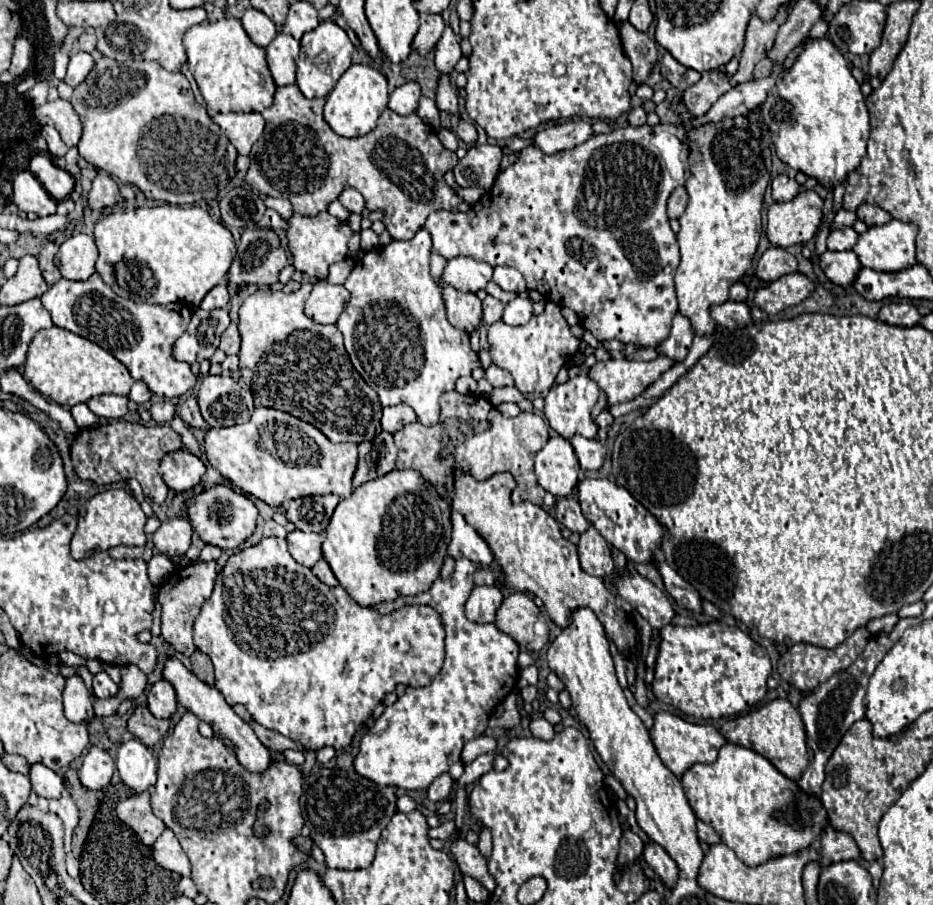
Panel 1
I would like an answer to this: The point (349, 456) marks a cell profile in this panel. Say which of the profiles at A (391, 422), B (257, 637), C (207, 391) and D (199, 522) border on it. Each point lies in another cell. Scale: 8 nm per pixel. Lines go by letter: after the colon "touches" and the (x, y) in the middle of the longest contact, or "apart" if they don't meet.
A: apart
B: apart
C: touches (235, 424)
D: touches (237, 489)

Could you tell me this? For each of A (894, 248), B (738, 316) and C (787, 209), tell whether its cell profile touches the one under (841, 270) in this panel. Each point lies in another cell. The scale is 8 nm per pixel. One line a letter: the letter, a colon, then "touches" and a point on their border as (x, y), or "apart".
A: touches (857, 257)
B: apart
C: apart

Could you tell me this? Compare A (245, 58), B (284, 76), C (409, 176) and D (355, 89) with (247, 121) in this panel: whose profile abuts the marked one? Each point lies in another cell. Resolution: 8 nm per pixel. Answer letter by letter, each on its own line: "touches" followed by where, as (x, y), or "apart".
A: touches (237, 111)
B: apart
C: touches (262, 133)
D: apart

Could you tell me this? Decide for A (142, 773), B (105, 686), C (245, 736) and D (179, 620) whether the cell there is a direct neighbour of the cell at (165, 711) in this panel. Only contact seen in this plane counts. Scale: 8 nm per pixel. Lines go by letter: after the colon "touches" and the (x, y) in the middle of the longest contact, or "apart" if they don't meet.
A: apart
B: apart
C: touches (174, 689)
D: apart

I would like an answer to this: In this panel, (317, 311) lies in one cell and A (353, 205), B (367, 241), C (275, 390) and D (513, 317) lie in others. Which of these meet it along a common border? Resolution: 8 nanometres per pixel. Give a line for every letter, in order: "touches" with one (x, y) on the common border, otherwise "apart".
A: apart
B: apart
C: touches (308, 316)
D: apart

